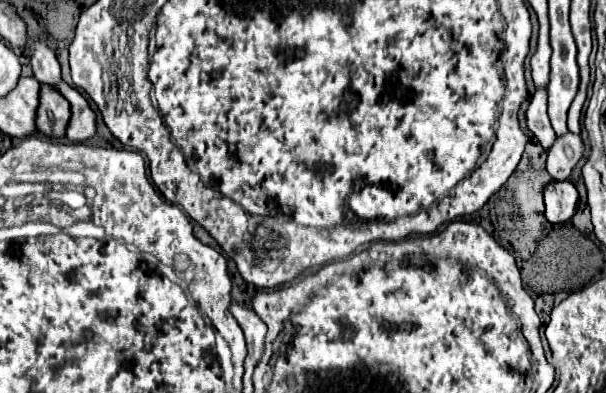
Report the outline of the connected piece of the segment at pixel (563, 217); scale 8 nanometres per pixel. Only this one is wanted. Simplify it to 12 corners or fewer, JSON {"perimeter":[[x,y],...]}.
{"perimeter":[[570,180],[544,186],[546,218],[564,224],[578,210]]}

